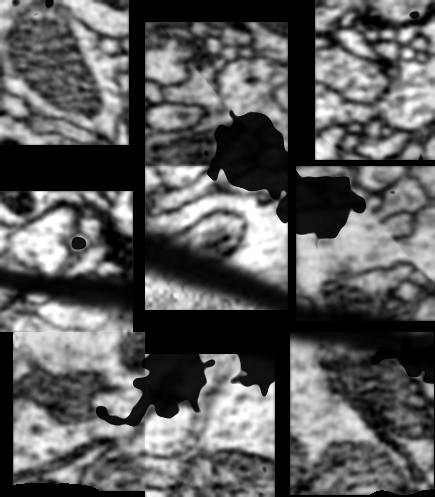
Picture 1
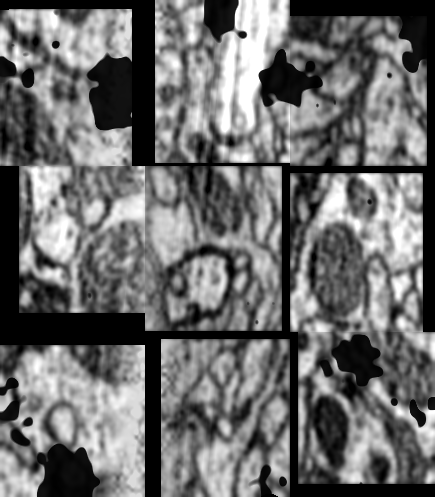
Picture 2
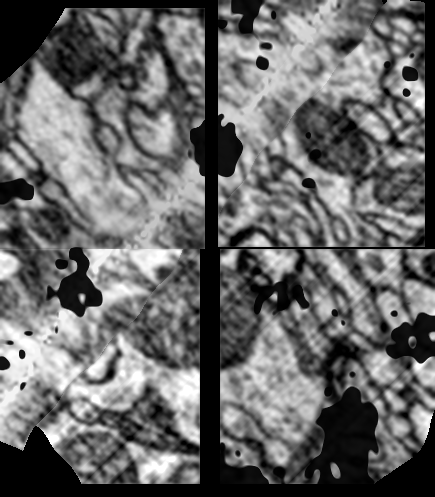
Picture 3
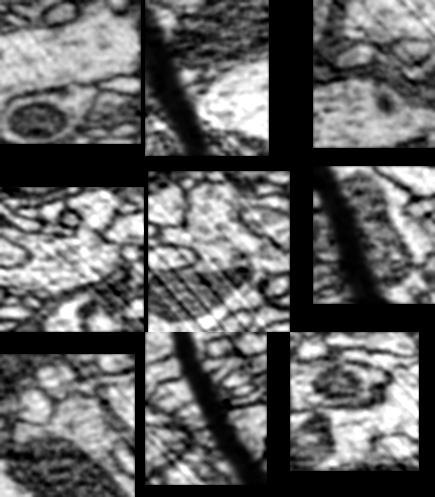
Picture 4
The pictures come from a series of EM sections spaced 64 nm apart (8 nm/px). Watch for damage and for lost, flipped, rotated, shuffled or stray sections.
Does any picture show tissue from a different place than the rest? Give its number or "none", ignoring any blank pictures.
none

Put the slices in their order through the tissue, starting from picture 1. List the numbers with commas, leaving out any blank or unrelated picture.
1, 4, 3, 2

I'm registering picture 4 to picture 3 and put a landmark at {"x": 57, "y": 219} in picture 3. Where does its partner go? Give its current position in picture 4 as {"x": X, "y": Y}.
{"x": 38, "y": 111}

